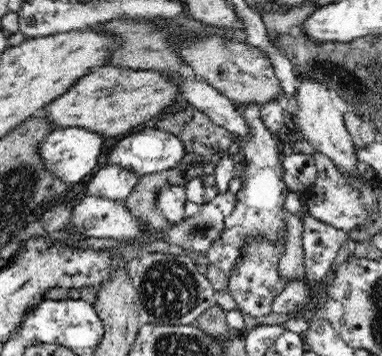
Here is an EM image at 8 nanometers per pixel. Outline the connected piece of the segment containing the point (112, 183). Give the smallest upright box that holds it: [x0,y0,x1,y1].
[85,164,138,201]

